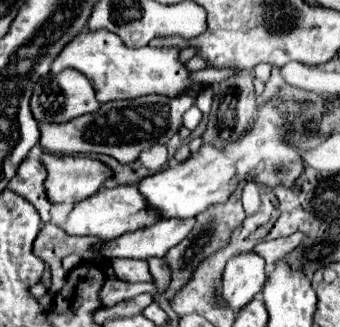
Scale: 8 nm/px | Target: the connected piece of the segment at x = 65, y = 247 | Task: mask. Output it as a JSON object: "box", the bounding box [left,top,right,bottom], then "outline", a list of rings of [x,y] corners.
{"box":[34,222,102,296],"outline":[[[46,222],[34,240],[34,254],[42,258],[52,268],[52,286],[50,294],[56,296],[60,288],[64,288],[66,272],[62,268],[62,260],[68,254],[78,254],[82,260],[102,260],[98,254],[90,252],[92,244],[98,244],[98,238],[92,236],[68,236],[60,226]]]}

